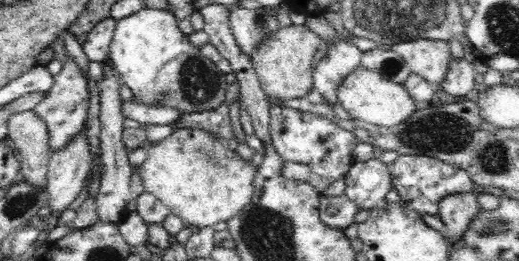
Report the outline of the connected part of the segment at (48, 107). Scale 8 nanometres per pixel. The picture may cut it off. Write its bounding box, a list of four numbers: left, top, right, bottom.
[32,54,89,153]

